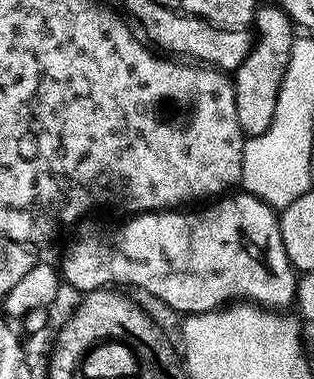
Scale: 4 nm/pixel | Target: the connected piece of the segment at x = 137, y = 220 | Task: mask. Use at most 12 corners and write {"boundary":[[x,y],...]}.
{"boundary":[[231,192],[71,243],[82,295],[135,285],[181,315],[294,305],[279,214]]}

